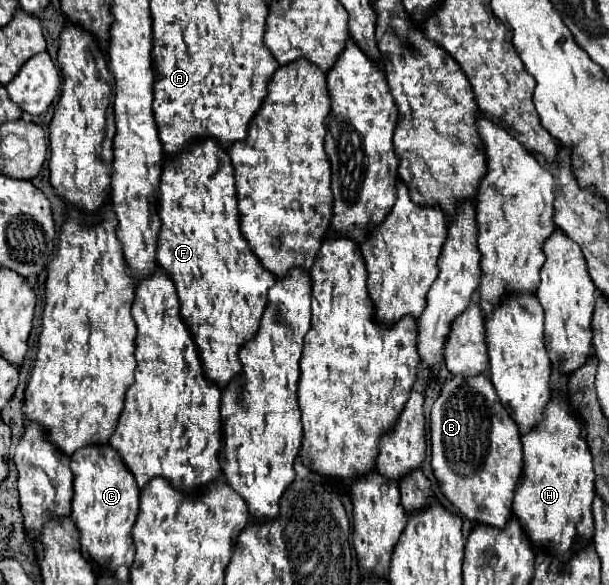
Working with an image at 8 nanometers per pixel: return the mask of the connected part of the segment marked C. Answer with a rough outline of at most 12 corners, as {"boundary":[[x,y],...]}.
{"boundary":[[109,443],[71,455],[83,553],[129,567],[133,473]]}

